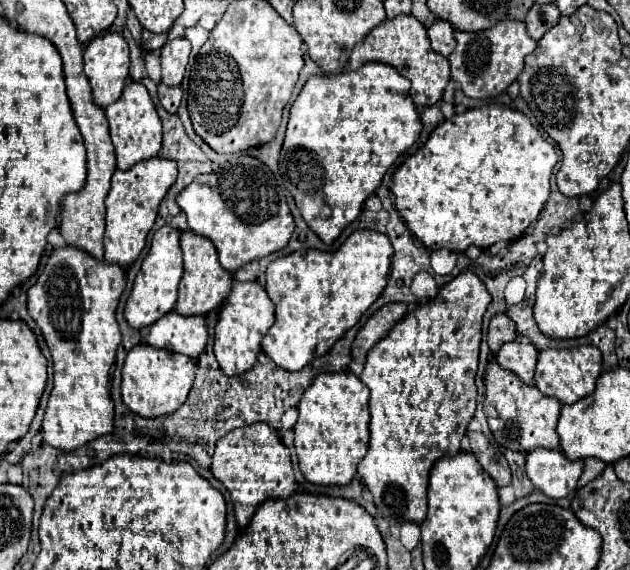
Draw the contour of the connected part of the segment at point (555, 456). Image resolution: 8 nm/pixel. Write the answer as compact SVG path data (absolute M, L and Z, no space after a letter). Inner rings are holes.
M533 450L527 454L527 476L549 498L563 498L577 490L583 460L569 460L561 450Z

